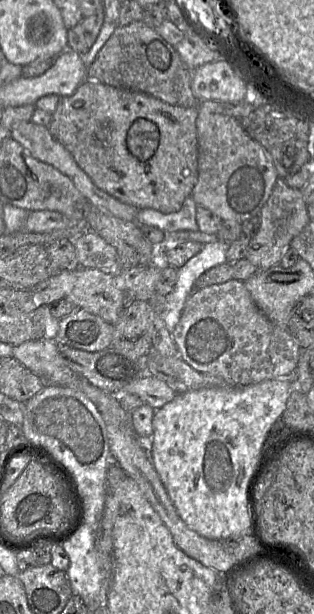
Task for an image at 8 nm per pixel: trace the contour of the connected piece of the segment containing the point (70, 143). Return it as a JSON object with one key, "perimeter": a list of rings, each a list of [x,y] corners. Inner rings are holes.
{"perimeter":[[[85,80],[69,96],[60,97],[56,110],[52,113],[48,126],[53,137],[59,141],[73,156],[79,167],[90,177],[101,190],[119,201],[137,209],[154,209],[161,213],[174,213],[180,210],[186,198],[191,197],[198,180],[198,139],[197,139],[197,106],[183,107],[171,105],[150,94],[110,86],[99,81]]]}

